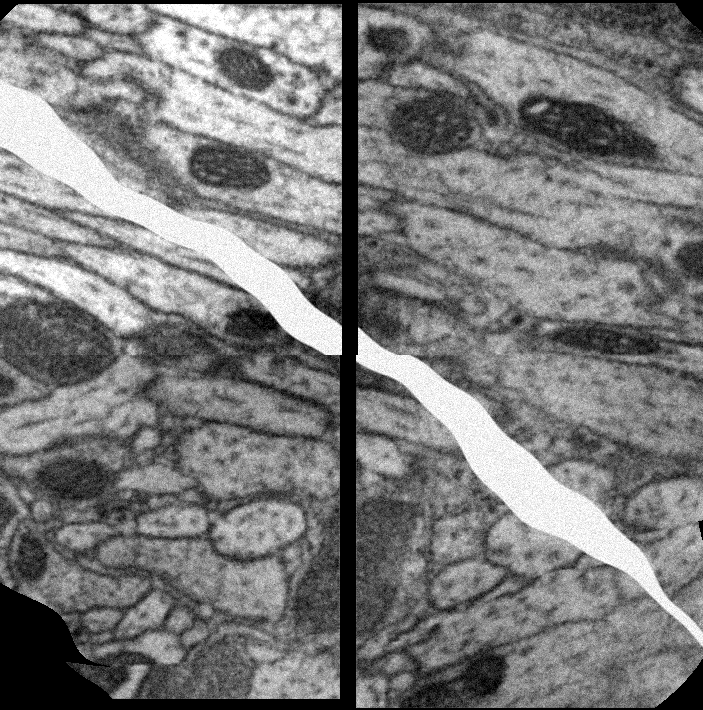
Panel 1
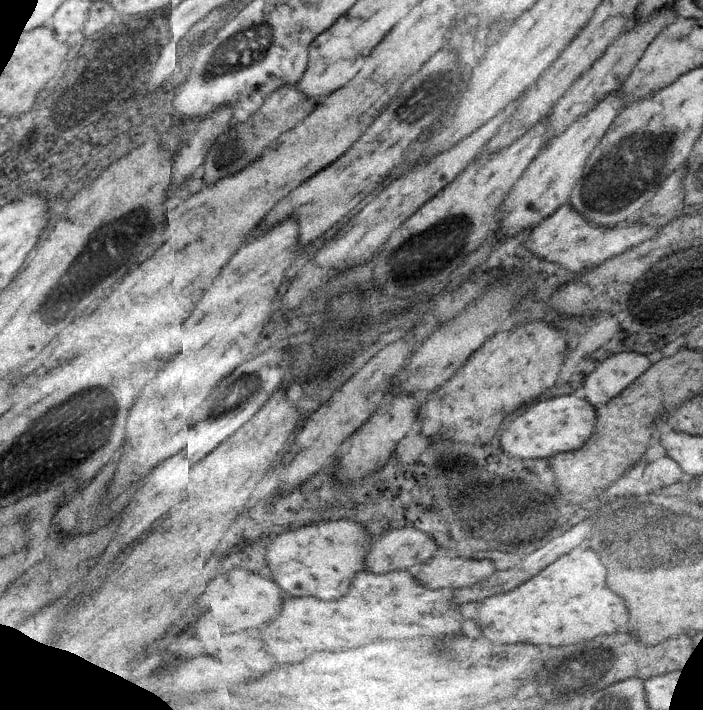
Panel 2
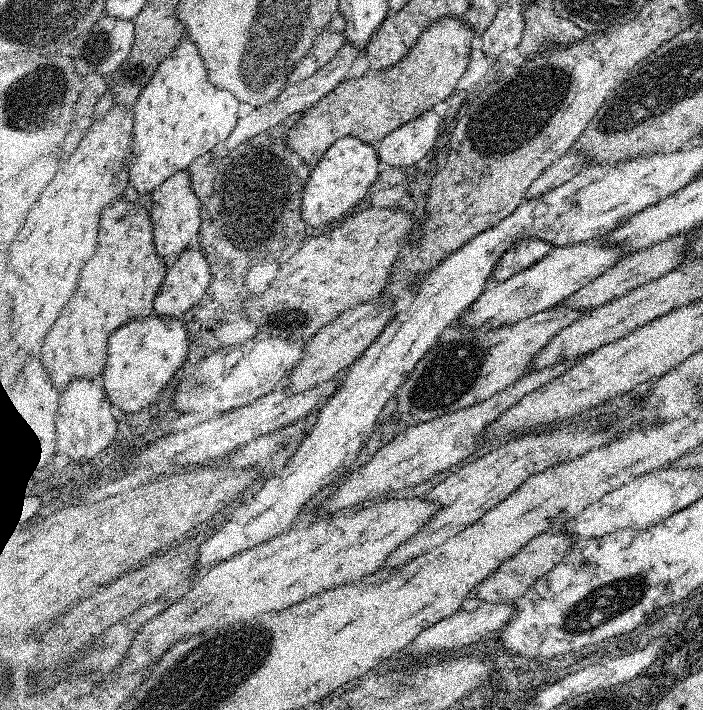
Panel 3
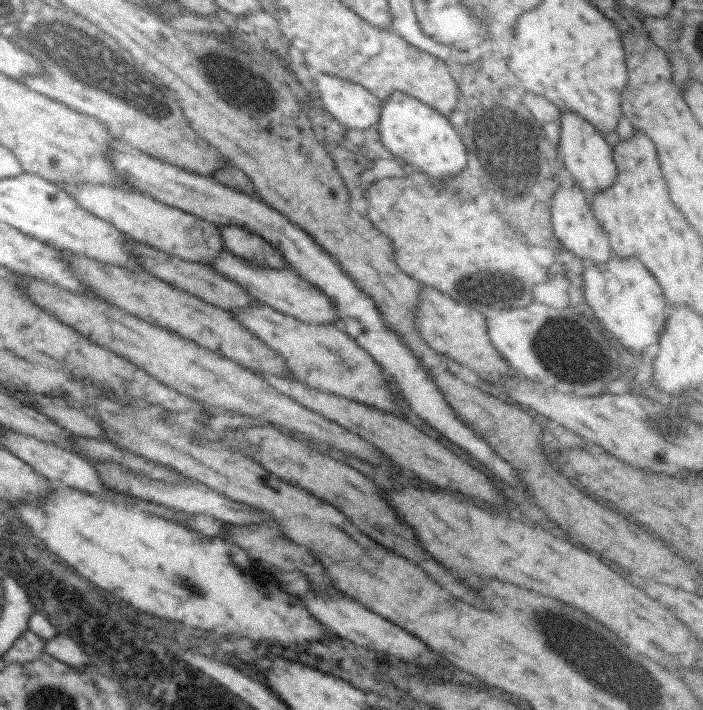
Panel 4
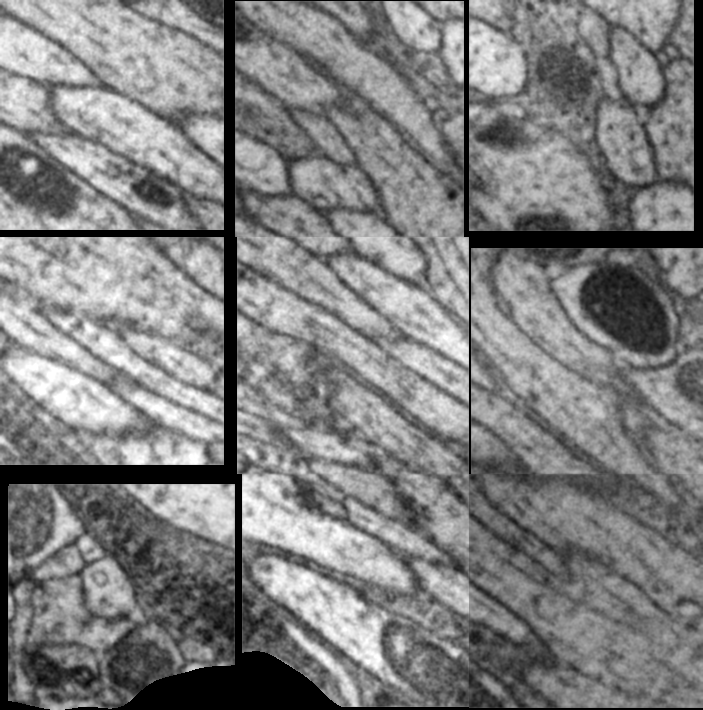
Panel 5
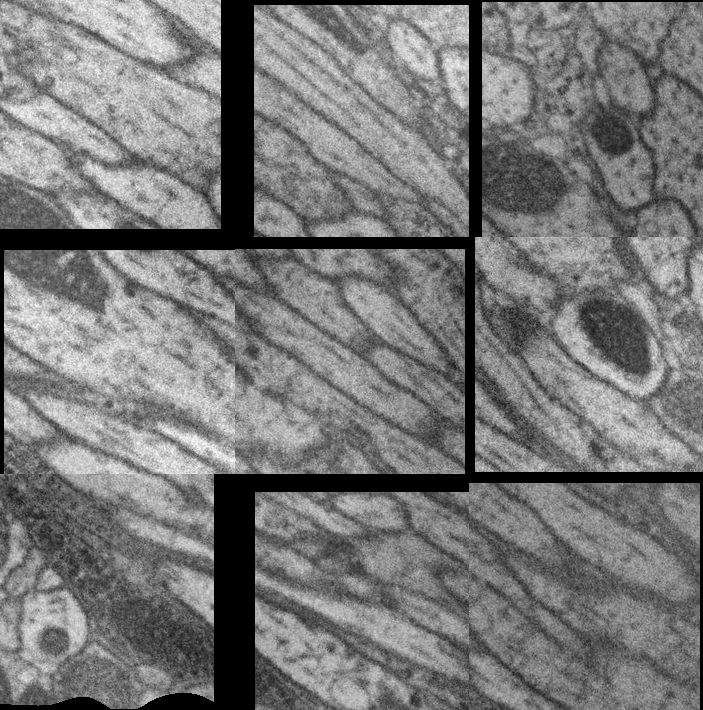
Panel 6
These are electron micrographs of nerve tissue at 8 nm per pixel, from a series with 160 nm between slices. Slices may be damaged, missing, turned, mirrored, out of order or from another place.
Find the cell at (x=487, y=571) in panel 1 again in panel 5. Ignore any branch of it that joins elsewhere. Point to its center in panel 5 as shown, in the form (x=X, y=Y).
(x=628, y=156)

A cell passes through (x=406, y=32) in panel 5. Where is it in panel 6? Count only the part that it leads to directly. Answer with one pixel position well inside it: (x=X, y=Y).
(x=417, y=57)

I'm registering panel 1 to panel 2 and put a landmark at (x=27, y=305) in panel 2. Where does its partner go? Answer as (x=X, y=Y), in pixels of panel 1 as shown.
(x=691, y=145)

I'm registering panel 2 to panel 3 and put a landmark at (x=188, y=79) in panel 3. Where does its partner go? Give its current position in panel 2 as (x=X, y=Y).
(x=617, y=608)

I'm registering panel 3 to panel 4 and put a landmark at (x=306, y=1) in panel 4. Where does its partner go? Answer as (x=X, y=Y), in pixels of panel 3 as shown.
(x=443, y=30)

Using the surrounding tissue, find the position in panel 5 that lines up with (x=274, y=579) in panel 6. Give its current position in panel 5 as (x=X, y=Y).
(x=284, y=522)

